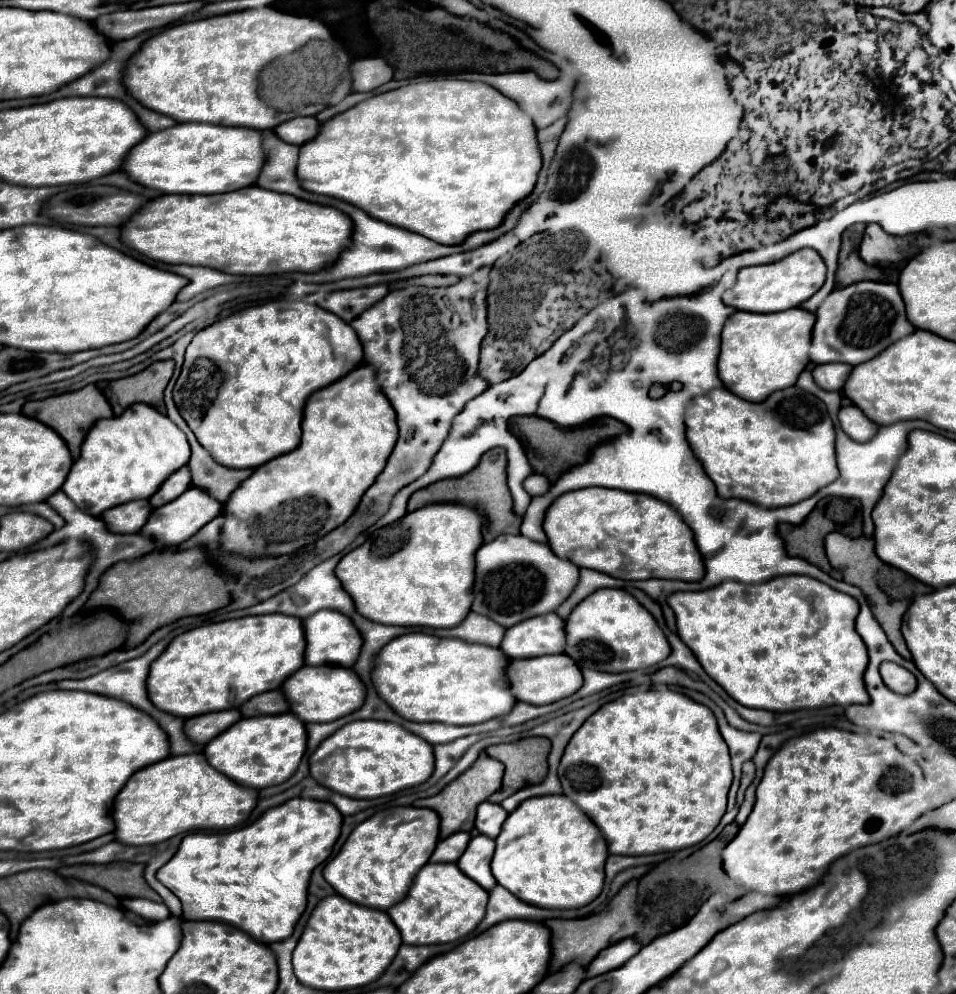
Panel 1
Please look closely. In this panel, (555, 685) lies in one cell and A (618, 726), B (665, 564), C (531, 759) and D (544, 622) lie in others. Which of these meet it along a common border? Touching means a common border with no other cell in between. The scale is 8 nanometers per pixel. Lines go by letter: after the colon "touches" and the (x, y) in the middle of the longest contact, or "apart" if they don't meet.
A: apart
B: apart
C: apart
D: touches (538, 656)

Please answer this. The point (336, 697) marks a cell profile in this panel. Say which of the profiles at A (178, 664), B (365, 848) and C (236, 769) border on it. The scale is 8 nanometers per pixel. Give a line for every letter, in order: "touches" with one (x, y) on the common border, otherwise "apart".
A: touches (291, 675)
B: apart
C: touches (297, 717)

